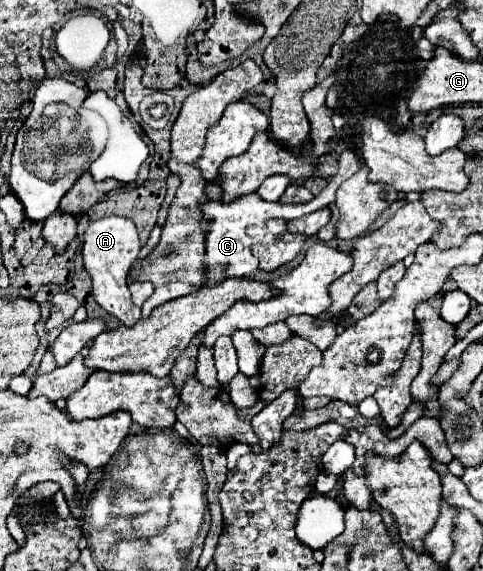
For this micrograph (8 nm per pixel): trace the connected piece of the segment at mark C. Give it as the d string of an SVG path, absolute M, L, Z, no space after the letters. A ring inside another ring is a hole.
M344 151L338 157L338 161L340 161L338 173L328 181L328 185L322 189L322 193L316 195L308 203L296 203L296 205L294 203L280 203L280 201L270 203L270 201L260 199L258 193L250 193L250 195L238 197L238 199L234 199L230 203L222 203L222 201L208 201L208 203L204 203L202 211L204 211L206 219L210 221L210 227L206 231L206 267L210 271L208 285L214 285L214 281L222 281L226 277L248 277L252 271L258 269L258 259L252 255L250 239L246 235L246 227L248 225L256 225L260 221L274 219L274 217L292 221L292 219L298 219L298 217L308 215L308 213L314 213L314 211L318 211L322 207L328 207L330 203L334 203L334 195L336 195L338 187L342 185L342 181L346 181L348 177L352 177L360 169L360 159L352 151ZM222 267L228 267L228 269L222 271Z

